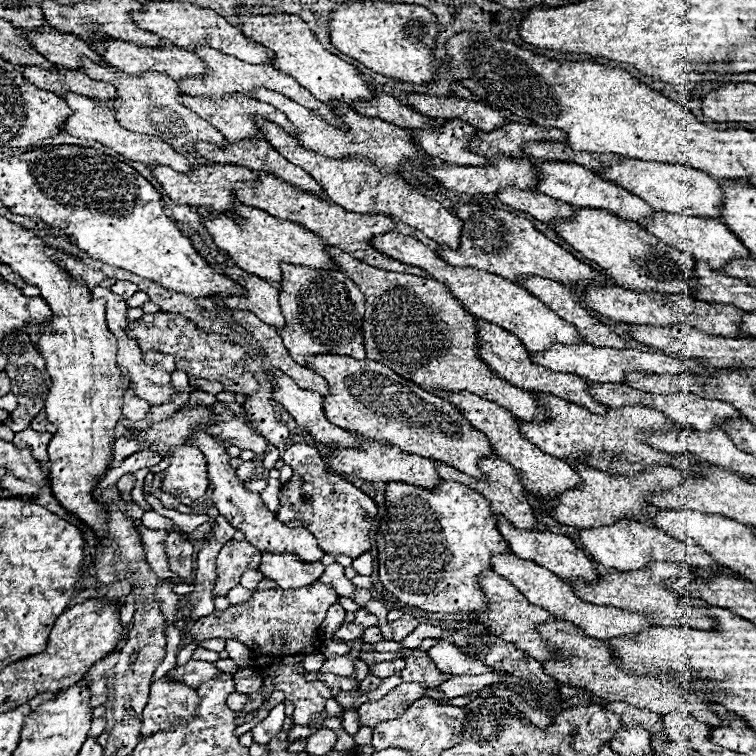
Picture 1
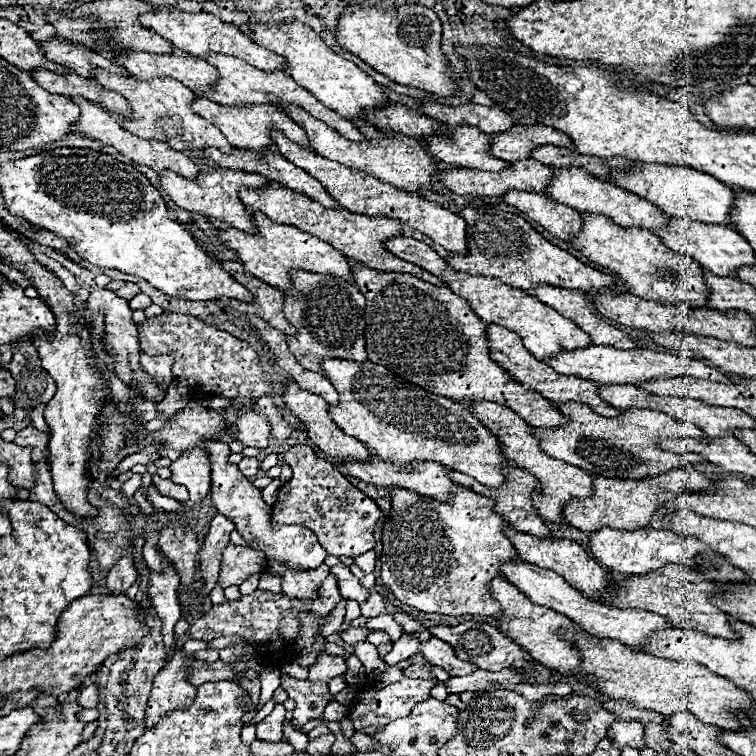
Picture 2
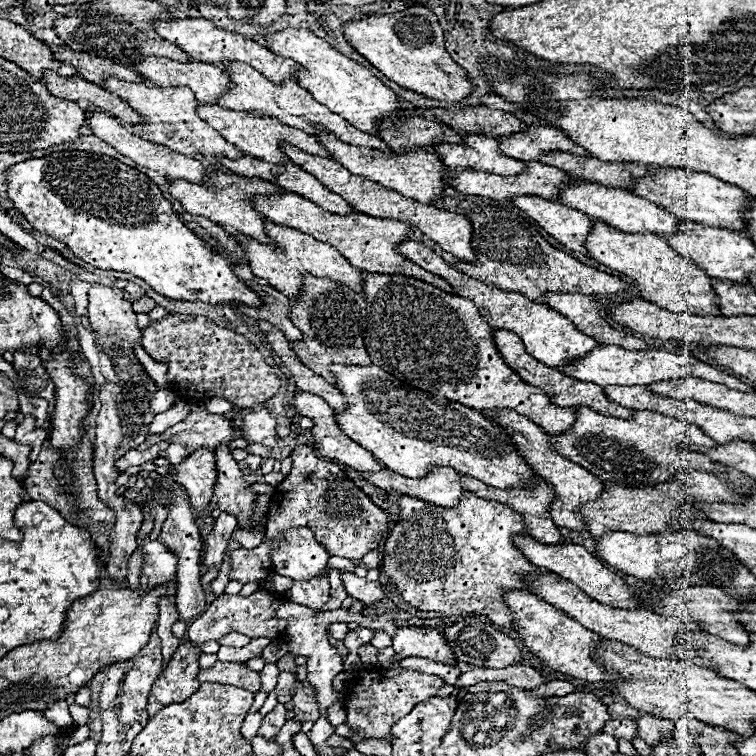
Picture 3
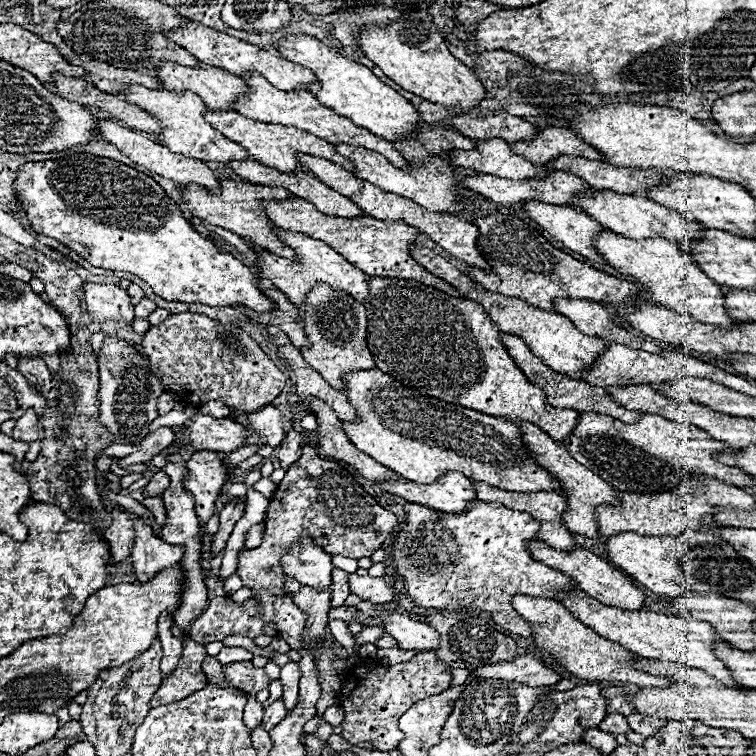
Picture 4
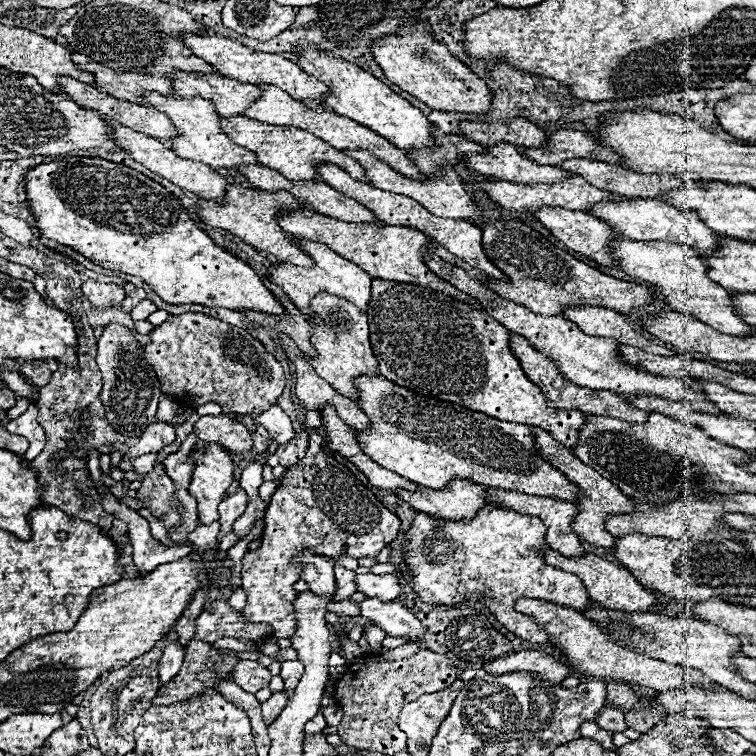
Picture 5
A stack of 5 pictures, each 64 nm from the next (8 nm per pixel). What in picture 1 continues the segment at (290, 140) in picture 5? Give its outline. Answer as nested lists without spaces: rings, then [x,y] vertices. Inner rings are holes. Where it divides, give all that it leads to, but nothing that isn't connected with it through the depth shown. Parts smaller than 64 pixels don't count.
[[[180,94],[178,100],[180,100],[180,104],[184,104],[186,108],[190,108],[192,112],[200,114],[200,118],[204,118],[204,120],[208,120],[212,126],[216,126],[216,128],[224,134],[224,138],[230,140],[230,142],[234,142],[234,140],[244,140],[244,138],[262,138],[262,136],[260,136],[262,132],[260,132],[260,130],[256,128],[256,124],[252,122],[254,116],[262,116],[262,118],[266,118],[266,120],[272,120],[272,122],[280,124],[288,134],[298,136],[298,130],[294,128],[294,124],[288,122],[288,118],[286,118],[280,110],[276,110],[276,108],[272,108],[272,106],[256,100],[256,98],[250,98],[250,96],[246,96],[246,94],[232,94],[232,96],[220,98],[220,100],[216,100],[216,98],[196,98],[196,96],[190,96],[190,94]]]

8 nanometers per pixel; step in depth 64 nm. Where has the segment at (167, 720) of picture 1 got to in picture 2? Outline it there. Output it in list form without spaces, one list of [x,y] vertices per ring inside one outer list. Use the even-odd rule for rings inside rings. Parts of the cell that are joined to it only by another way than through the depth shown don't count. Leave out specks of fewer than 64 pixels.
[[[176,652],[168,666],[154,678],[150,700],[146,706],[146,728],[156,726],[156,722],[160,722],[164,714],[168,714],[168,710],[184,710],[194,702],[196,686],[188,682],[188,660],[190,656],[184,658],[182,652]]]

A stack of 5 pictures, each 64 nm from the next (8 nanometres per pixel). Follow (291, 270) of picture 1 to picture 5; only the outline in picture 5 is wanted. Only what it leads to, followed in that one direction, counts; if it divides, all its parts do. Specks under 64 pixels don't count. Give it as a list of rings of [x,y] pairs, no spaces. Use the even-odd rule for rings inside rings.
[[[320,292],[316,298],[310,302],[312,306],[312,346],[316,348],[316,356],[306,356],[308,362],[314,366],[314,370],[324,378],[334,390],[340,394],[356,400],[358,390],[354,388],[354,378],[368,374],[376,376],[378,374],[378,360],[372,354],[370,342],[368,342],[368,324],[366,324],[366,314],[360,312],[358,306],[352,302]]]

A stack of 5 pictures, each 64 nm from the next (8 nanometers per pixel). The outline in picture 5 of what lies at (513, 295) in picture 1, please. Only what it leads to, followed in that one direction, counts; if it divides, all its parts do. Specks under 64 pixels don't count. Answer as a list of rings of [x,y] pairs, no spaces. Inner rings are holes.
[[[426,252],[424,254],[424,262],[426,266],[440,276],[442,280],[450,282],[454,288],[462,290],[464,294],[476,298],[484,310],[488,310],[488,314],[492,318],[496,318],[506,330],[510,330],[512,334],[524,336],[530,346],[538,352],[542,352],[546,358],[550,358],[562,372],[564,378],[568,378],[570,382],[584,386],[584,388],[592,388],[592,390],[610,390],[616,394],[654,394],[654,396],[662,396],[674,402],[690,402],[694,410],[706,412],[706,414],[722,414],[712,402],[706,400],[704,392],[698,388],[696,380],[686,378],[686,380],[678,380],[678,378],[656,378],[654,374],[648,372],[640,372],[628,364],[624,364],[616,352],[618,342],[612,338],[596,338],[596,336],[584,336],[580,332],[580,328],[566,320],[564,316],[542,316],[542,314],[530,314],[530,310],[526,306],[520,306],[518,302],[508,302],[504,298],[500,298],[498,294],[494,294],[488,286],[484,286],[482,282],[470,278],[462,268],[446,262],[444,258]]]

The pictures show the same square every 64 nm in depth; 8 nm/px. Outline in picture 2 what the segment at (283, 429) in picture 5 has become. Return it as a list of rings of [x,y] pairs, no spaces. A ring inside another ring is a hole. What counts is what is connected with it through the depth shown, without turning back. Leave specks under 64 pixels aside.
[[[246,412],[236,420],[236,430],[234,426],[228,426],[228,436],[232,440],[242,442],[244,446],[252,446],[252,448],[260,448],[264,450],[268,446],[268,434],[270,434],[270,424],[264,416],[256,414],[256,412]]]

